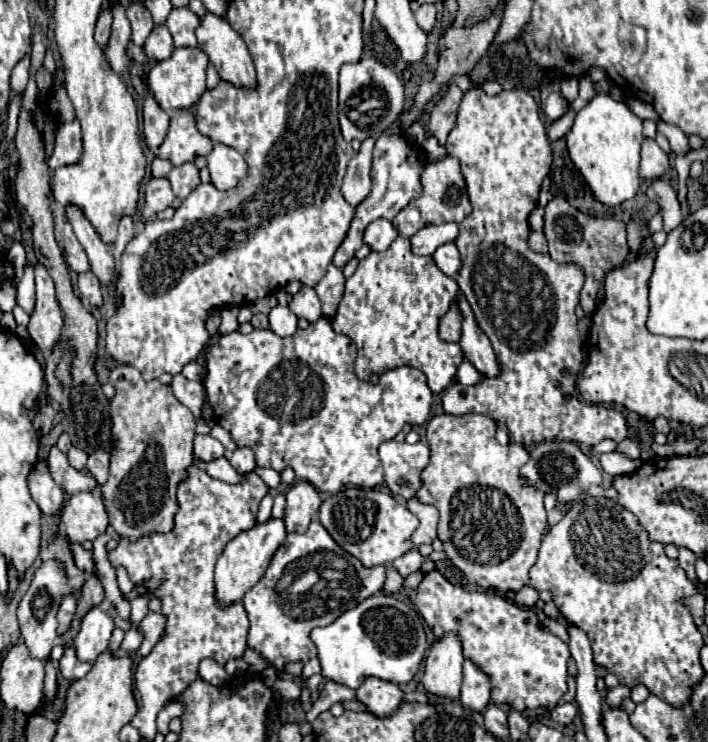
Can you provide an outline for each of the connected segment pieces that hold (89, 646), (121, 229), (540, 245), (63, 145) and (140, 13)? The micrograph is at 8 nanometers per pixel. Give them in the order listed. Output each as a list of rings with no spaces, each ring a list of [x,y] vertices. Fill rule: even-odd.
[[[98,606],[92,608],[82,618],[82,628],[74,638],[76,656],[84,662],[94,664],[98,654],[102,654],[102,650],[108,648],[112,630],[114,630],[114,620]]]
[[[122,216],[120,224],[118,224],[118,238],[114,242],[114,258],[118,260],[122,256],[122,250],[126,248],[126,244],[134,238],[134,224],[130,216]]]
[[[530,232],[528,246],[530,246],[534,252],[546,254],[546,238],[544,238],[544,234],[542,234],[542,232]]]
[[[74,118],[72,122],[64,122],[56,130],[56,148],[48,160],[50,170],[56,170],[60,166],[68,166],[78,162],[82,156],[82,134],[80,134],[80,122]]]
[[[132,2],[126,8],[126,14],[128,14],[128,20],[132,22],[132,42],[136,46],[142,46],[142,42],[148,38],[150,30],[154,28],[152,16],[140,2]]]

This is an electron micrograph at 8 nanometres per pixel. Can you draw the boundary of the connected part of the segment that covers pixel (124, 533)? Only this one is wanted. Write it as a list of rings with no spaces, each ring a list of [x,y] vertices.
[[[116,366],[112,368],[110,372],[110,378],[108,382],[116,388],[116,394],[114,398],[110,400],[110,438],[112,438],[112,456],[110,456],[110,476],[108,476],[108,482],[102,484],[102,498],[104,498],[104,504],[106,504],[106,512],[108,512],[108,518],[110,518],[110,524],[114,528],[114,532],[122,538],[128,538],[132,542],[136,542],[138,538],[142,536],[150,536],[150,534],[156,534],[156,532],[170,532],[174,528],[174,514],[178,510],[178,500],[176,500],[176,490],[178,490],[178,484],[184,482],[188,478],[188,468],[194,464],[194,452],[192,452],[192,440],[196,436],[194,428],[196,428],[196,422],[194,422],[194,416],[190,412],[190,408],[186,408],[172,392],[170,386],[166,384],[160,384],[158,380],[142,380],[142,374],[132,368],[132,366]]]

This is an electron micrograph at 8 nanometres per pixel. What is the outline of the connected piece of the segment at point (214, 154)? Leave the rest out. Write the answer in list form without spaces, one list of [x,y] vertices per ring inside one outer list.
[[[214,144],[212,152],[208,154],[208,170],[212,184],[218,190],[230,190],[240,182],[240,178],[246,176],[248,166],[244,156],[234,148]]]

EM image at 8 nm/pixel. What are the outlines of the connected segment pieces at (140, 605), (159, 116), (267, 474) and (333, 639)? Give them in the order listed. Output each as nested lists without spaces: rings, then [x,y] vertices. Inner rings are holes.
[[[144,594],[144,596],[138,596],[136,600],[132,600],[132,622],[134,624],[138,624],[146,614],[148,614],[148,596]]]
[[[148,94],[142,108],[142,128],[144,128],[144,142],[148,150],[158,150],[158,146],[164,142],[166,130],[168,130],[170,118],[168,114],[154,102],[154,96]]]
[[[256,468],[256,474],[264,480],[264,484],[268,486],[268,490],[276,490],[280,486],[280,474],[276,470],[270,468]]]
[[[382,592],[358,602],[350,610],[344,610],[332,624],[314,628],[310,638],[318,648],[322,676],[352,690],[356,690],[370,676],[394,684],[410,682],[428,648],[418,612],[398,598]]]

